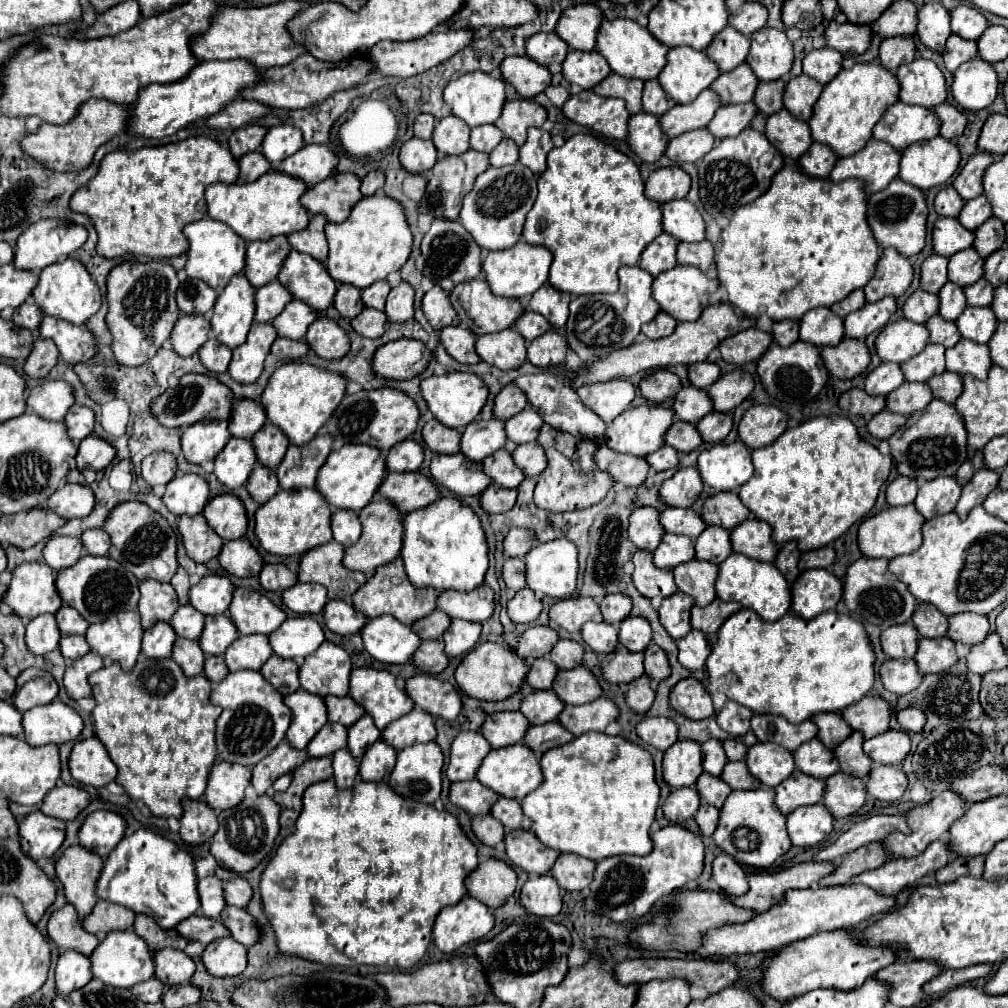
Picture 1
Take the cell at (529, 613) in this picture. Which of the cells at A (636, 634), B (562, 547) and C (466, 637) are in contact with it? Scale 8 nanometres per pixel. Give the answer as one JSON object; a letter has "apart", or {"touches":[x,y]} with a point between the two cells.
{"A":"apart","B":{"touches":[533,591]},"C":"apart"}

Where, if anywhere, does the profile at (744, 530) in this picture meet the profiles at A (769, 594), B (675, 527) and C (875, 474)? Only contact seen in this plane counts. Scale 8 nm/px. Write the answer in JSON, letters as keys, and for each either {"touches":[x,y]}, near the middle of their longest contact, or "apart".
{"A":{"touches":[752,558]},"B":"apart","C":{"touches":[768,526]}}

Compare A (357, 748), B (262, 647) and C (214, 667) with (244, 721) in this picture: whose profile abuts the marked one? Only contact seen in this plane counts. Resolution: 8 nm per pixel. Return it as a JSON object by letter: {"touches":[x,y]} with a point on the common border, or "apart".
{"A":"apart","B":{"touches":[245,669]},"C":{"touches":[221,680]}}

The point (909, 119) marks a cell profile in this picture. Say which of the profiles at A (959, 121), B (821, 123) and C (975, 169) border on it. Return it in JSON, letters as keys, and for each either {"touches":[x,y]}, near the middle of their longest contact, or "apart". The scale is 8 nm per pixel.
{"A":{"touches":[939,119]},"B":{"touches":[881,116]},"C":"apart"}

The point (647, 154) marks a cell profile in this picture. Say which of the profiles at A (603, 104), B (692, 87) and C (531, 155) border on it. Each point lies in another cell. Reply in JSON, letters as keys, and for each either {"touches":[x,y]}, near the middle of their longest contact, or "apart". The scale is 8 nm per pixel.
{"A":{"touches":[627,126]},"B":"apart","C":"apart"}

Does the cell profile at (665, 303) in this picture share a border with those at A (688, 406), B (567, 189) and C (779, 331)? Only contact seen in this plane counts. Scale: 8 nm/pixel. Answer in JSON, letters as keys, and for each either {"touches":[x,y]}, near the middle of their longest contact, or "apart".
{"A":"apart","B":"apart","C":"apart"}

